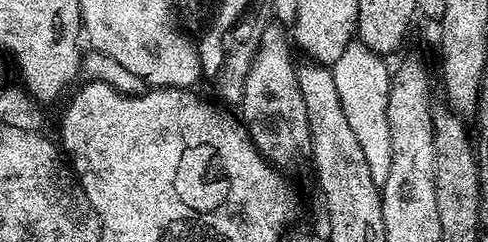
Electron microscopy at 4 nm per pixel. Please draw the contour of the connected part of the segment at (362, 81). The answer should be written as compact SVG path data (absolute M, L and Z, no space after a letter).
M355 39L332 65L336 79L336 92L340 94L340 107L348 119L355 141L364 153L368 171L380 187L388 179L388 167L392 167L392 151L388 135L388 93L390 91L391 66L385 65L383 58Z

